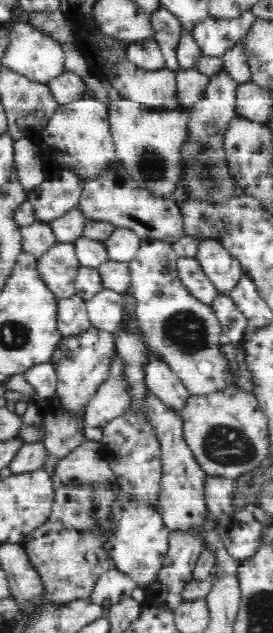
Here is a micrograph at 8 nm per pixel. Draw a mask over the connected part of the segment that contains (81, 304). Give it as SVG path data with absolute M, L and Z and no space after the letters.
M76 294L58 299L58 329L63 336L74 336L90 328L87 302Z

